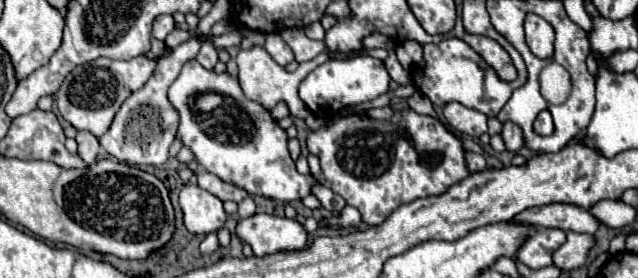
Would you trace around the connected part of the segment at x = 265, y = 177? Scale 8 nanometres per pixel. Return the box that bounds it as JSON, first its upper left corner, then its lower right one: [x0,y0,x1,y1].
[168,59,318,201]

